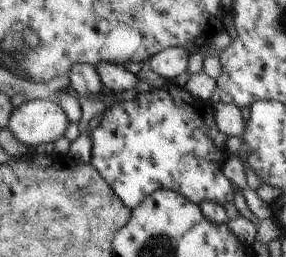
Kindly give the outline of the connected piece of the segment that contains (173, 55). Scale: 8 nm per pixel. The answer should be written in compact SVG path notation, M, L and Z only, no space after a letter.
M169 47L151 57L147 67L166 80L178 79L188 68L189 55L183 47Z

